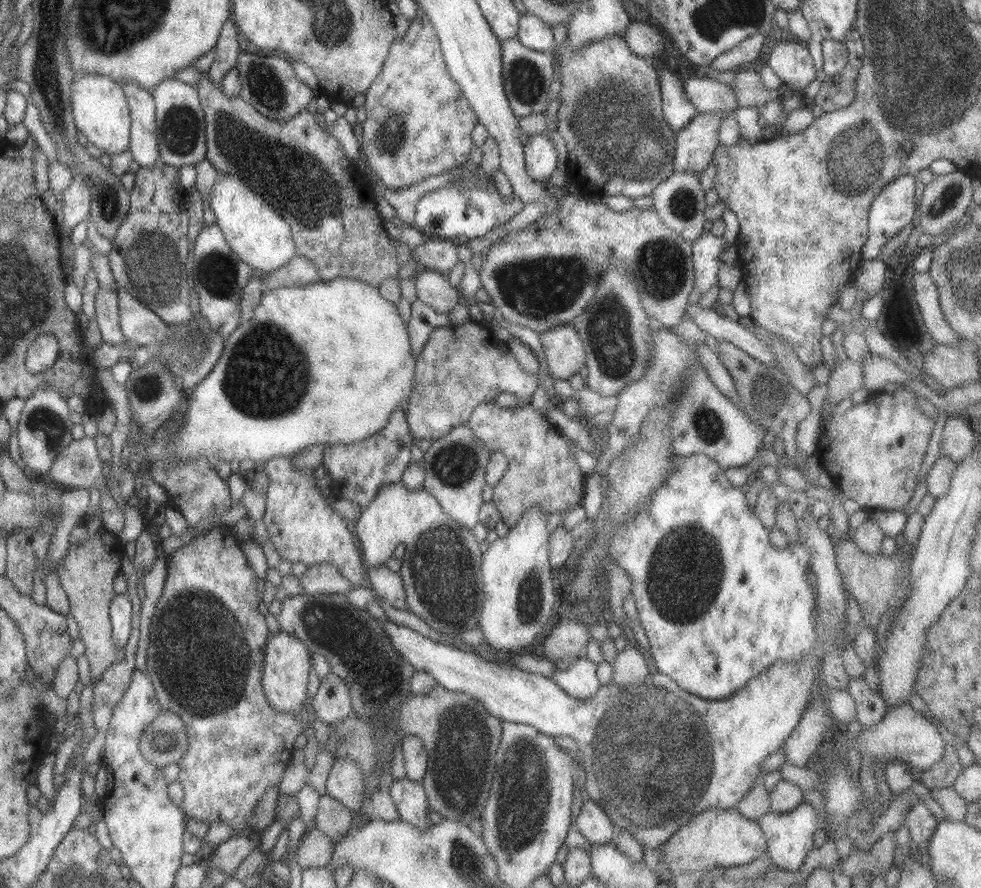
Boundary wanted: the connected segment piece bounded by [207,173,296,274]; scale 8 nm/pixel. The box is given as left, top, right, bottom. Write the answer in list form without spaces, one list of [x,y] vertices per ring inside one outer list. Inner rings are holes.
[[[219,174],[209,192],[207,203],[213,211],[215,226],[219,227],[227,246],[247,267],[269,274],[287,265],[296,256],[289,223],[275,210],[271,210],[267,202],[259,200],[259,194],[255,194],[239,176]]]

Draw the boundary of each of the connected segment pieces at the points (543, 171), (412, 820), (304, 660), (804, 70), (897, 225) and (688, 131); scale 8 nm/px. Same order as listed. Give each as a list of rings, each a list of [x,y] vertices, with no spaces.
[[[545,134],[528,136],[523,140],[525,172],[531,180],[542,182],[556,169],[553,144]]]
[[[393,779],[389,794],[397,811],[397,820],[423,831],[431,822],[427,818],[429,806],[424,788],[420,783],[407,779]]]
[[[278,631],[267,635],[265,652],[263,653],[261,688],[268,704],[277,712],[287,712],[287,714],[301,712],[301,704],[306,696],[307,674],[309,674],[310,668],[309,654],[308,647],[289,633]]]
[[[781,41],[775,44],[766,65],[786,86],[786,92],[799,94],[814,79],[814,66],[808,54],[808,48],[793,41]]]
[[[901,174],[901,176],[897,176],[897,178],[887,183],[884,188],[875,195],[875,198],[871,200],[866,220],[867,236],[861,248],[861,259],[877,259],[877,256],[880,254],[879,249],[884,246],[887,240],[893,238],[906,224],[913,222],[912,219],[916,213],[915,196],[913,194],[914,186],[914,175]]]
[[[696,114],[674,135],[673,172],[700,173],[711,163],[712,152],[718,146],[718,129],[723,119],[724,116],[718,114]]]

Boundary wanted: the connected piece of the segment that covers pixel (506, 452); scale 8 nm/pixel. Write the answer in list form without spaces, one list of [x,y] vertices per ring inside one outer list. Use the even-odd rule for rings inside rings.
[[[491,401],[481,403],[471,411],[466,425],[473,438],[491,454],[500,452],[507,459],[507,470],[493,487],[490,504],[508,528],[512,528],[523,511],[532,506],[540,506],[546,517],[555,511],[567,512],[580,507],[584,478],[570,451],[571,444],[529,404],[506,409]]]

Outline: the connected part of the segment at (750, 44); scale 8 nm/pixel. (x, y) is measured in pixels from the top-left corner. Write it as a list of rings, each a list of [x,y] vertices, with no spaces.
[[[759,33],[748,36],[730,50],[719,54],[711,62],[711,67],[715,71],[725,72],[725,70],[735,70],[753,62],[755,56],[759,55],[764,39],[765,35]]]

